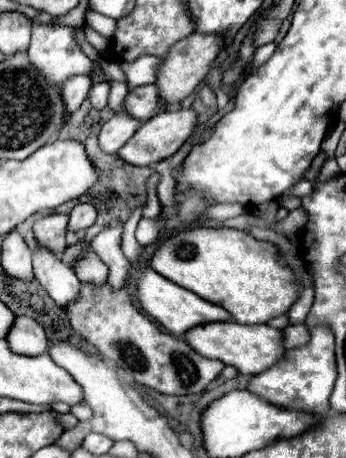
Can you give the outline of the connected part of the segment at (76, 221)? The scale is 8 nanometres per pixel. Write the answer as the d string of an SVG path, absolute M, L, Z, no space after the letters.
M78 203L70 213L68 231L88 229L94 221L96 221L96 207L92 207L90 203Z

